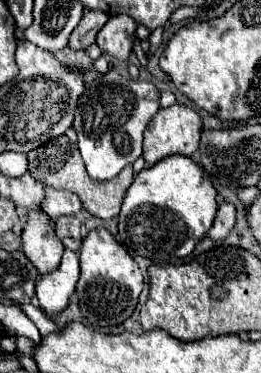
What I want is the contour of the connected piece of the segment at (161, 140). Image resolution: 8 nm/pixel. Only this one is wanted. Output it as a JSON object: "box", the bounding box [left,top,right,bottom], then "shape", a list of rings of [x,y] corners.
{"box":[142,104,202,166],"shape":[[[172,104],[168,108],[160,108],[158,114],[152,118],[152,122],[146,128],[144,134],[144,154],[142,158],[146,160],[148,166],[154,166],[166,156],[182,154],[182,156],[194,156],[200,146],[200,134],[202,134],[202,120],[200,116],[182,104]]]}

